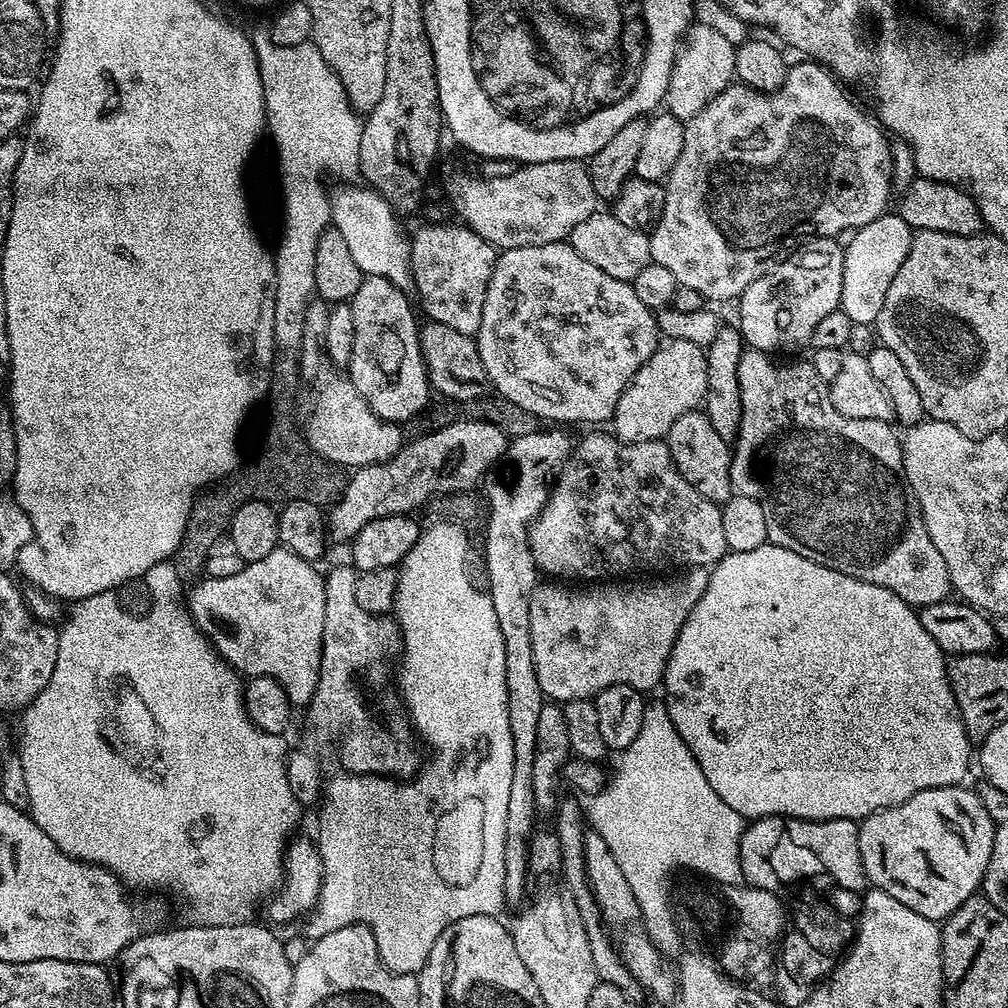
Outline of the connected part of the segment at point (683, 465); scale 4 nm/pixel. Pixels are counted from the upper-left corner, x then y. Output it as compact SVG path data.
M697 410L682 414L674 426L670 426L666 437L670 454L676 463L676 469L706 499L723 506L734 495L732 486L732 449L727 441L719 437L711 425L710 418Z

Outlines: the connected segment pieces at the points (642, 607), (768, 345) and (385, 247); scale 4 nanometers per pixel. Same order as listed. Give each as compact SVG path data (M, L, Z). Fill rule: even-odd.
M689 568L681 571L679 574L672 574L669 580L660 580L664 578L644 578L641 584L624 584L628 582L600 582L595 586L588 586L585 592L571 592L568 588L563 588L563 583L548 582L552 584L541 583L532 594L530 602L530 642L532 643L532 653L534 654L534 670L538 670L538 686L542 686L545 697L552 702L567 702L570 700L587 700L595 698L599 692L606 690L615 684L625 684L631 688L637 688L639 692L651 693L651 688L659 689L661 687L666 662L670 658L670 650L690 614L690 610L698 602L698 598L704 592L708 585L709 569Z
M812 238L803 246L797 247L781 264L775 264L762 278L750 282L738 298L740 304L740 322L738 329L743 343L749 349L777 354L783 348L792 348L795 344L807 345L814 334L814 326L826 318L826 314L837 311L842 298L844 248L836 238Z
M340 182L329 191L328 201L330 202L330 214L332 215L331 227L342 234L346 242L346 247L350 249L350 254L354 262L358 262L358 270L365 276L378 276L394 282L396 288L405 290L412 288L412 246L409 233L404 233L404 228L400 225L400 220L395 216L393 205L389 204L375 188L365 186L360 182Z

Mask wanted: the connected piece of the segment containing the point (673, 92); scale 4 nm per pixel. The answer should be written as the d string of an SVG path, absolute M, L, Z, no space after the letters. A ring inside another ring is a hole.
M689 27L680 47L676 49L676 61L670 74L668 93L664 95L663 107L679 120L687 122L694 118L698 110L702 110L713 97L733 83L736 74L735 53L736 45L726 42L726 38L718 34L718 30Z

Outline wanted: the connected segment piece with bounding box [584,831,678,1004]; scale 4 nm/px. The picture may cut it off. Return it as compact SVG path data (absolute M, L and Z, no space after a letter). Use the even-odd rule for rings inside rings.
M589 831L584 838L585 868L588 871L588 885L600 908L600 917L608 930L608 939L616 947L616 953L622 958L626 970L640 985L645 993L649 992L660 1004L668 1004L678 996L678 972L667 955L649 938L640 914L640 907L634 898L634 890L630 890L630 882L626 882L626 874L622 874L622 866L610 854L610 846L606 846L603 835L599 831Z

